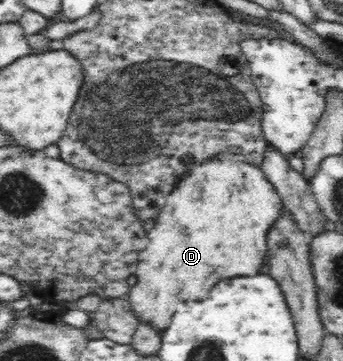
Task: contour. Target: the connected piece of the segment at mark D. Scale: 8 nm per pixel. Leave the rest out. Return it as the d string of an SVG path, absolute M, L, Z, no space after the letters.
M216 154L212 158L204 159L202 162L194 162L188 166L187 173L177 182L176 187L168 196L167 202L160 210L158 217L155 219L155 225L147 233L148 243L146 249L139 253L139 261L136 268L137 281L132 289L129 289L127 299L134 315L139 321L145 321L152 327L162 330L166 329L172 321L172 313L176 313L176 303L180 301L200 301L200 297L208 295L208 291L228 279L228 277L248 277L252 273L258 273L260 267L264 265L267 257L267 233L272 229L272 224L282 216L285 205L282 203L276 188L266 179L260 166L252 165L250 161L238 154Z

